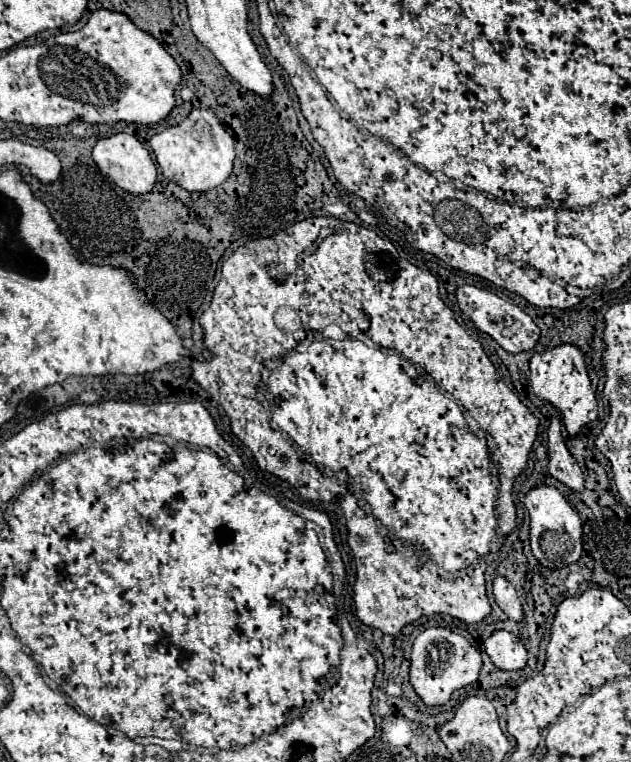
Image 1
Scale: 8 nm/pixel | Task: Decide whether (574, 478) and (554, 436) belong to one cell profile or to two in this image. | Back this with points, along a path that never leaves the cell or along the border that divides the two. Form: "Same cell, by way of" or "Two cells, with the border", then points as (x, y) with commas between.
Same cell, by way of (563, 455)

